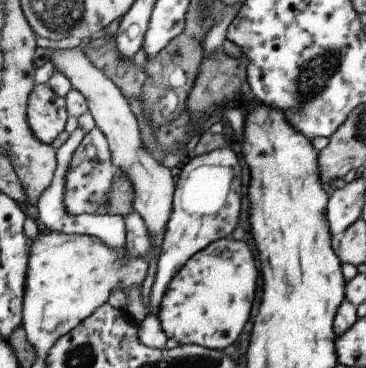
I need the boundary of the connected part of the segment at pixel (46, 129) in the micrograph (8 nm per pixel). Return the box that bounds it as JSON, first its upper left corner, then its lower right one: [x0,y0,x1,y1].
[26,84,68,144]

